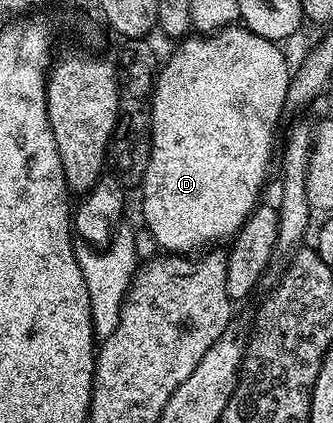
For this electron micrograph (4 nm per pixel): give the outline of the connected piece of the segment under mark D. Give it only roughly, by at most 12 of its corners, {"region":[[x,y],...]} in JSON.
{"region":[[243,24],[159,67],[140,214],[161,251],[235,238],[290,77]]}

